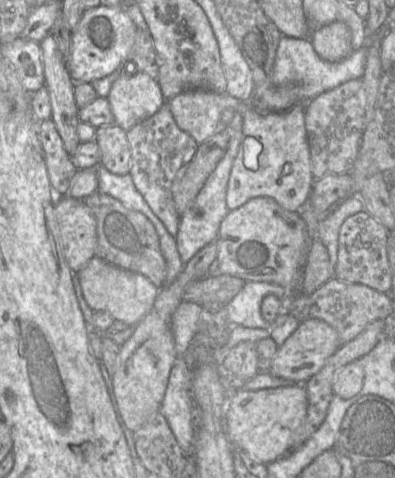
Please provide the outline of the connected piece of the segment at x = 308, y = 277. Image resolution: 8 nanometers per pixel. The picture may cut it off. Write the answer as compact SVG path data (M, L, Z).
M318 236L313 237L303 269L299 294L313 293L332 277L334 277L334 269L329 262L328 251Z

